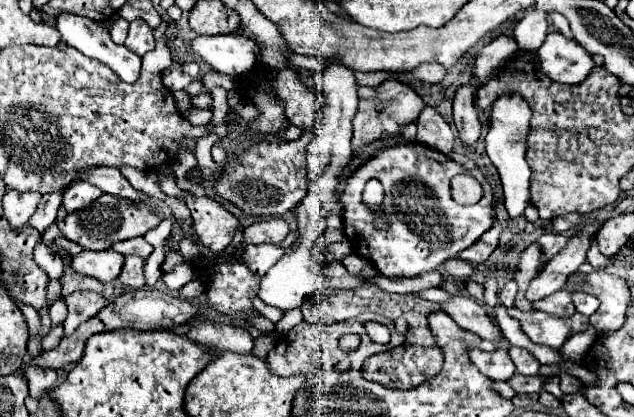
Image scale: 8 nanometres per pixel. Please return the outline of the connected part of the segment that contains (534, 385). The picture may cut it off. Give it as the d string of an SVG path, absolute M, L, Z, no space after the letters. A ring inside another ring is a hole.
M514 374L508 384L512 386L512 390L516 394L534 394L534 392L542 392L544 386L544 378L542 376L522 376L522 374Z

